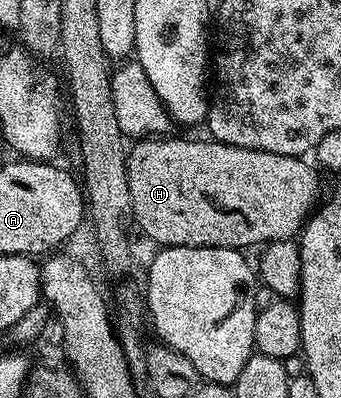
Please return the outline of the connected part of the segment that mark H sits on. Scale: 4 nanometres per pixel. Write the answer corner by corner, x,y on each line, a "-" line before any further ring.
172,136
140,139
128,150
127,181
133,222
159,246
214,246
243,250
252,245
263,247
270,241
290,241
303,229
321,200
320,177
307,165
304,157
234,147
215,139
187,141
184,137

